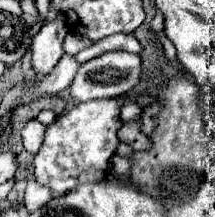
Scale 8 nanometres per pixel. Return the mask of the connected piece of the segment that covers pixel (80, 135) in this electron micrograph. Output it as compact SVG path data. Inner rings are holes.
M150 88L116 98L100 98L76 104L72 110L56 116L56 120L46 128L46 140L34 158L34 176L40 184L52 190L52 196L62 196L64 192L76 188L78 184L98 182L108 176L108 160L112 158L118 138L116 130L122 126L120 108L128 102L138 102L138 98L152 96Z

